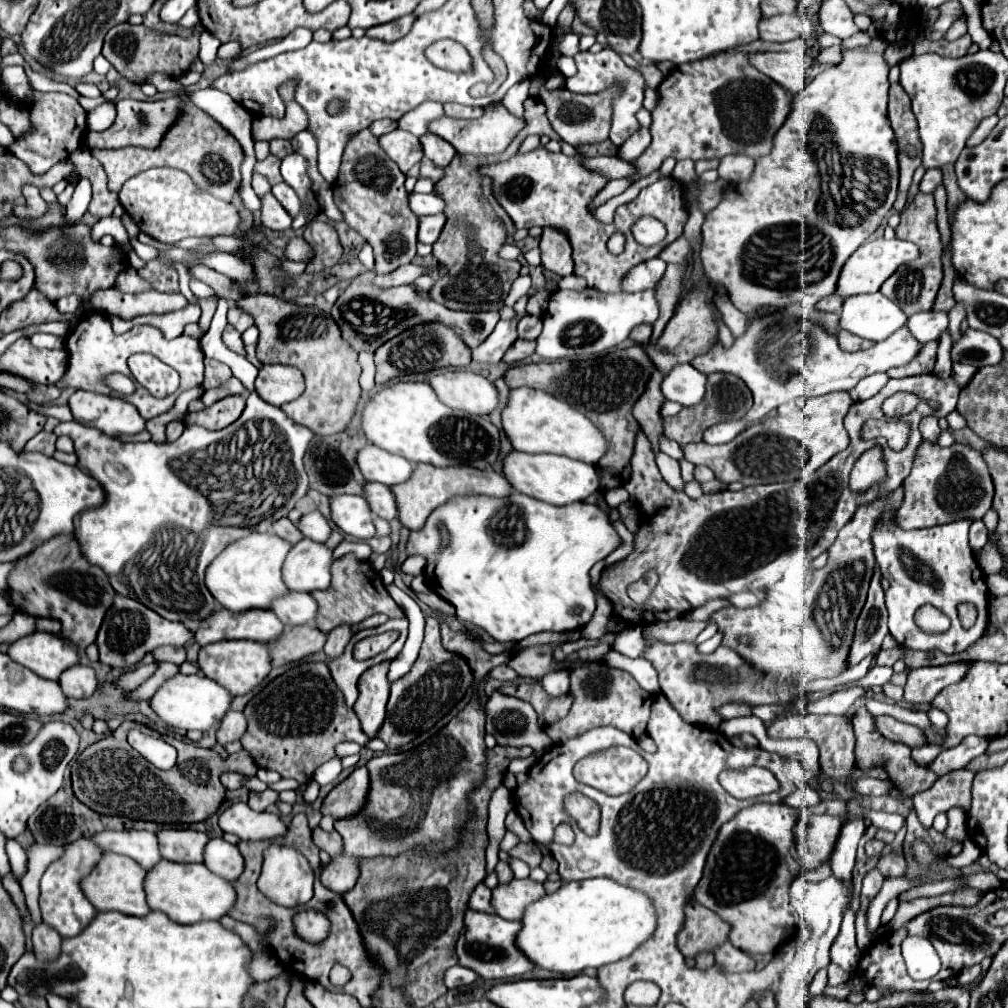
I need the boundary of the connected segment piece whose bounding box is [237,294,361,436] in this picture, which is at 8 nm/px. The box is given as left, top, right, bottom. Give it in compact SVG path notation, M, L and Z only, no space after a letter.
M249 294L237 304L251 312L259 328L257 354L263 356L259 362L291 364L303 372L305 391L297 400L283 404L281 410L315 434L327 436L341 432L349 424L361 396L361 366L357 362L357 352L341 338L337 322L317 306L295 306L269 294Z

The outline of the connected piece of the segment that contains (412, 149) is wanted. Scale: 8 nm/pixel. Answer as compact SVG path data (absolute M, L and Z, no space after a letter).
M395 128L389 134L383 134L379 142L381 142L381 148L387 152L387 156L401 168L401 172L409 172L423 158L419 138L401 128Z

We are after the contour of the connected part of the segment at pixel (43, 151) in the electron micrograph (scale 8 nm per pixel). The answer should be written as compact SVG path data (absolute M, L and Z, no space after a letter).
M35 90L31 100L23 100L23 106L29 110L31 130L25 136L15 138L15 142L9 146L9 152L17 156L21 162L25 162L33 174L45 174L51 166L67 160L73 154L73 150L81 146L87 112L81 108L81 104L75 98L63 92Z

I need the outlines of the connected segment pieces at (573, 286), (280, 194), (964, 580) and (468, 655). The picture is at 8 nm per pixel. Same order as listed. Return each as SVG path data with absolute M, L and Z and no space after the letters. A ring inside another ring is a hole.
M569 274L569 276L565 276L565 278L559 280L559 289L581 291L586 287L585 278L575 276L575 274Z
M285 182L275 184L275 186L271 188L271 192L273 192L275 198L283 204L283 208L289 212L291 218L295 218L295 216L301 212L301 200L297 198L295 190L293 190L289 184L285 184Z
M883 510L871 532L877 566L881 574L891 582L889 590L885 592L891 636L909 650L941 650L943 654L965 650L965 646L973 644L987 630L987 584L967 540L969 522L951 522L935 528L903 530L891 524L891 520L893 510ZM959 602L973 602L977 606L977 622L969 630L961 628L957 616ZM923 604L931 604L945 612L951 618L951 628L941 634L923 632L913 618L917 608Z
M441 620L443 646L463 656L473 670L473 696L471 702L443 728L437 738L431 738L417 748L403 754L379 754L367 762L371 774L371 792L367 806L361 814L337 820L335 830L343 836L345 852L333 858L327 866L321 864L321 884L333 892L349 892L359 874L359 860L375 856L399 856L415 846L425 846L429 852L447 850L457 846L461 824L469 816L467 792L473 790L483 780L485 770L485 712L481 710L477 684L483 676L499 664L507 664L511 652L491 656L477 642L475 632L453 632Z

